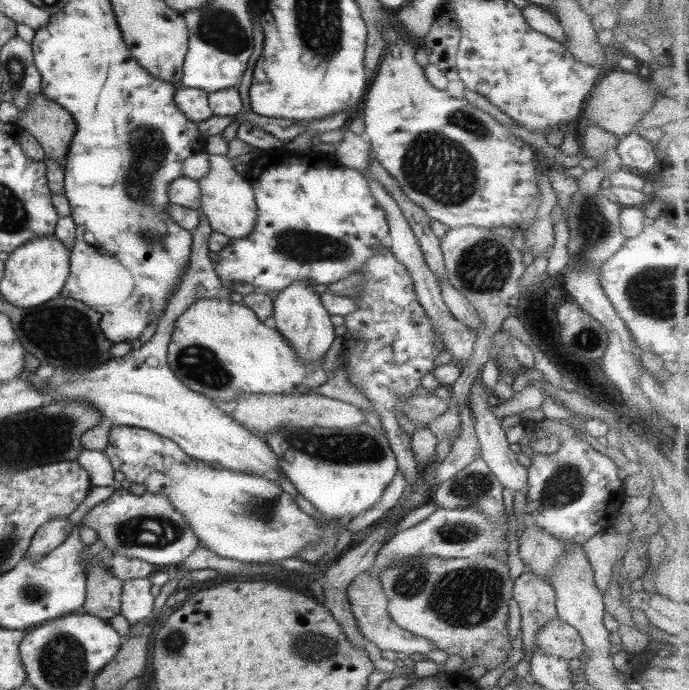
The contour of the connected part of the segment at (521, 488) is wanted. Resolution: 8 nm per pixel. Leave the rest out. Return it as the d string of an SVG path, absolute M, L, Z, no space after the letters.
M482 370L476 372L476 378L470 386L470 399L469 408L472 415L475 418L475 433L478 437L481 446L481 458L486 461L486 464L490 467L492 474L496 475L496 478L500 480L503 488L510 488L513 492L522 492L526 494L528 492L528 470L524 466L518 463L516 453L510 448L510 443L506 441L505 431L502 429L501 420L496 419L493 416L492 408L488 406L488 395L486 388L484 388L484 382L482 379Z

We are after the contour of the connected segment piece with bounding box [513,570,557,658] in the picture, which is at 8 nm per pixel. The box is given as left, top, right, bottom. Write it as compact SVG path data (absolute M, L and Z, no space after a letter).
M525 570L516 578L513 599L521 610L521 632L527 658L533 656L538 630L557 617L555 590L544 577Z

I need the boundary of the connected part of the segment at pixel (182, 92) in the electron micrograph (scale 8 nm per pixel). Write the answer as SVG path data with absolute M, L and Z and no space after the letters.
M178 85L174 92L176 107L192 122L198 124L215 114L208 104L209 92L198 88L184 88Z

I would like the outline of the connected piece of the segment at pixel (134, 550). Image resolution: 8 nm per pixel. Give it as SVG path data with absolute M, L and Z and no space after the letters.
M116 489L108 499L93 506L85 514L81 526L96 530L98 539L110 551L144 560L157 569L165 569L170 564L179 566L200 545L200 539L196 537L186 517L164 493L146 491L138 496L128 489Z

